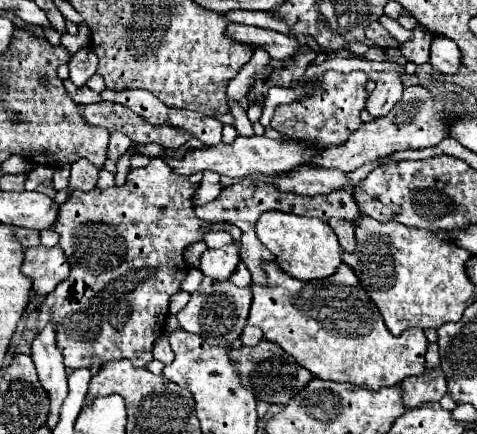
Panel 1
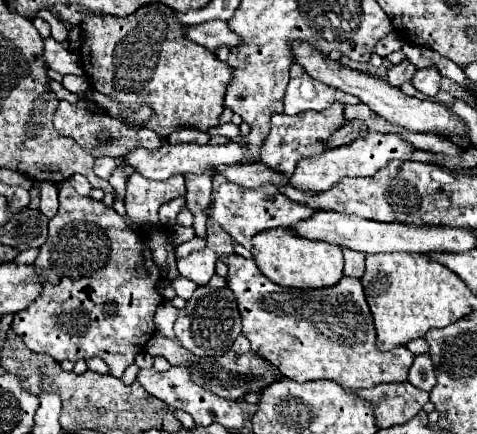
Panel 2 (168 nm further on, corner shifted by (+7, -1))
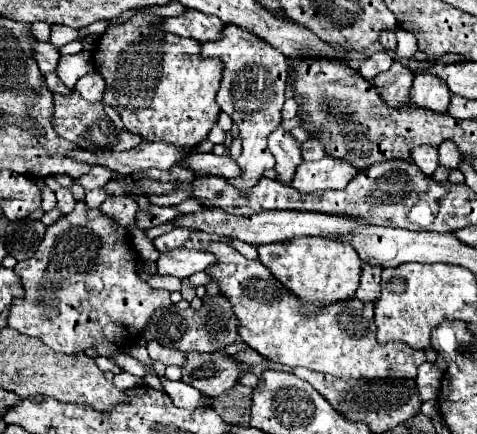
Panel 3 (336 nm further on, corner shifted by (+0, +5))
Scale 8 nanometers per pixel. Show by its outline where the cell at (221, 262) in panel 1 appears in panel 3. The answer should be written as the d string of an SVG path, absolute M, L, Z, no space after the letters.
M176 248L170 252L162 252L156 266L158 274L170 274L176 278L192 276L196 272L202 272L216 264L216 256L212 252L204 250L188 250L188 248Z

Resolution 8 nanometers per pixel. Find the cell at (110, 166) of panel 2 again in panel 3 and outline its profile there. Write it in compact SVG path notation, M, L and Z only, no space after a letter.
M92 166L92 170L86 176L82 176L78 182L86 190L92 190L92 188L104 188L110 180L112 180L112 170L104 170L104 166Z

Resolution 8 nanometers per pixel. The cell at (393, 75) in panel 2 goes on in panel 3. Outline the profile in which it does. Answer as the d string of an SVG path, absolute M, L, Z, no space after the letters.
M396 60L390 70L380 72L374 78L374 86L378 94L388 102L388 106L400 108L410 100L412 78L414 78L414 72L406 64Z

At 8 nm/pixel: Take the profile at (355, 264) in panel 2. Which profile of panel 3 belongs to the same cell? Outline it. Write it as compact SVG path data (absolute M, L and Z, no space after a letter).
M366 262L362 264L362 276L360 276L360 286L356 290L356 298L362 302L374 302L380 296L380 266L368 266Z

